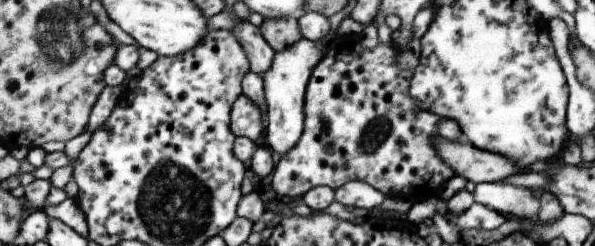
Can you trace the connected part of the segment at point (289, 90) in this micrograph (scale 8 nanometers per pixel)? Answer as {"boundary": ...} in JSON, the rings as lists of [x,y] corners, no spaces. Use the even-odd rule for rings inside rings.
{"boundary":[[[330,37],[321,38],[316,42],[300,38],[290,44],[288,48],[274,52],[270,68],[261,74],[266,105],[265,130],[262,138],[265,139],[266,147],[270,151],[276,152],[281,157],[299,140],[304,120],[302,106],[304,106],[303,96],[306,84],[308,84],[308,78],[310,78],[314,66],[326,54],[329,42]]]}

